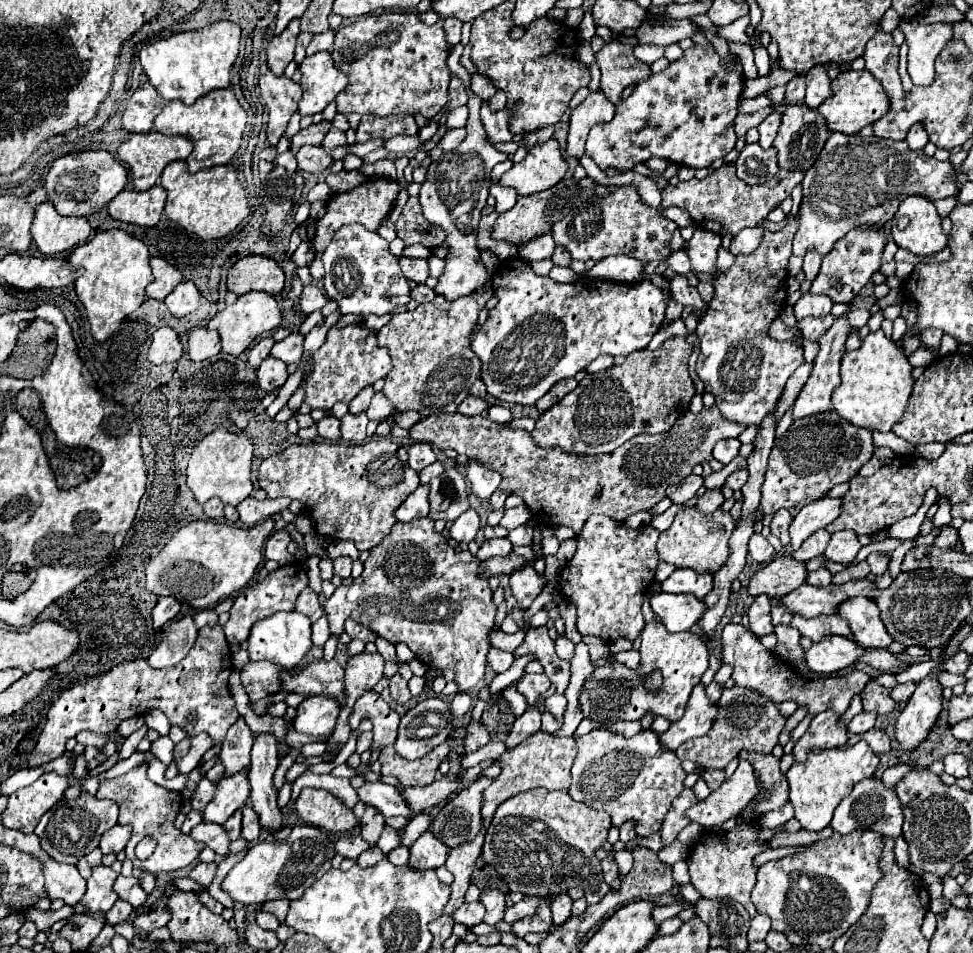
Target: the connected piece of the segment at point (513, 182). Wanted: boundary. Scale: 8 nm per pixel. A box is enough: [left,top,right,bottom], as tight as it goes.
[499,137,567,195]

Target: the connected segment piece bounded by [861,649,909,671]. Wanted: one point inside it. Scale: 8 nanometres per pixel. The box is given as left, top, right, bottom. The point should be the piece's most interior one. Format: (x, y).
(881, 659)

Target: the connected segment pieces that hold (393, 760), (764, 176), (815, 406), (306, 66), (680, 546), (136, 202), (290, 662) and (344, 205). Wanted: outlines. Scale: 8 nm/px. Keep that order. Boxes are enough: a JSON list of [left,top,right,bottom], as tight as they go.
[[379,743,449,787],[735,143,779,185],[793,305,853,419],[299,51,345,117],[657,507,739,573],[109,185,165,227],[247,611,313,669],[309,177,399,281]]

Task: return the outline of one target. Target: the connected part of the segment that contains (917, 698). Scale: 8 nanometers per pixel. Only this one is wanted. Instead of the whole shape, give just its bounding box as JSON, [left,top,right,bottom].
[895,671,943,751]

